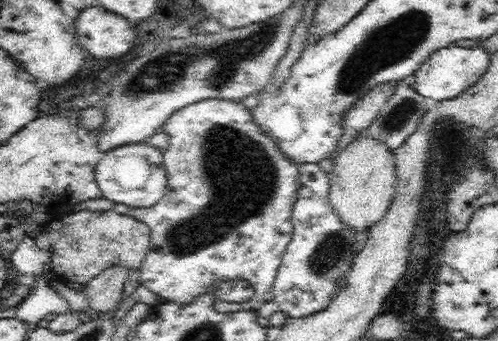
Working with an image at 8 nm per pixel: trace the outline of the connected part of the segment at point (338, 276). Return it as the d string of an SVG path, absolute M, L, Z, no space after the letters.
M304 163L297 166L297 187L295 195L291 198L289 216L290 242L281 254L273 282L273 301L278 304L280 311L294 318L309 317L328 309L332 300L341 293L338 284L348 276L348 272L353 268L354 258L357 256L357 230L348 225L332 207L329 201L329 188L328 175L318 167L317 163Z

